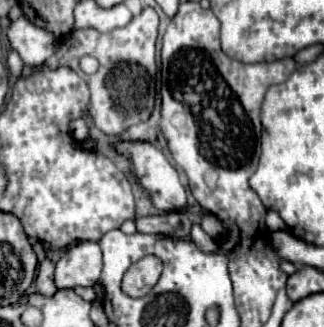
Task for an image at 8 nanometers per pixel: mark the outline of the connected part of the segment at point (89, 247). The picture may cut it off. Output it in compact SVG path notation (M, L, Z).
M84 241L68 249L66 255L56 263L54 283L58 289L92 287L100 279L102 251L98 243Z

